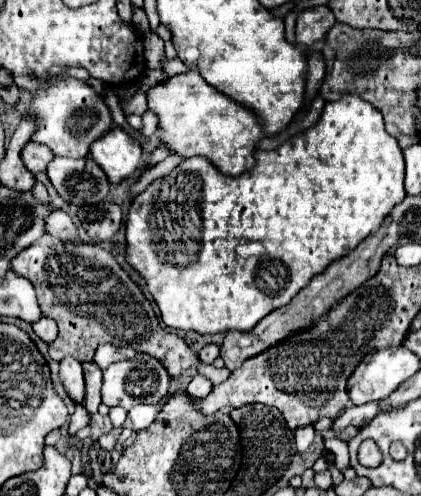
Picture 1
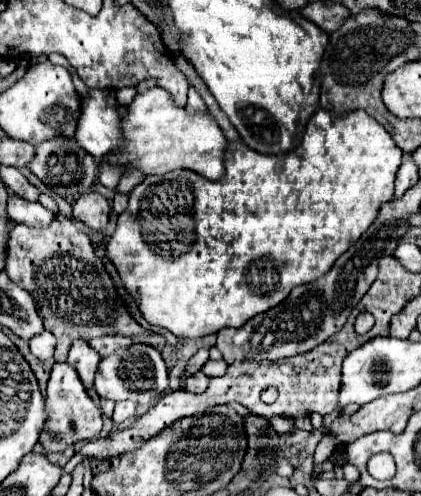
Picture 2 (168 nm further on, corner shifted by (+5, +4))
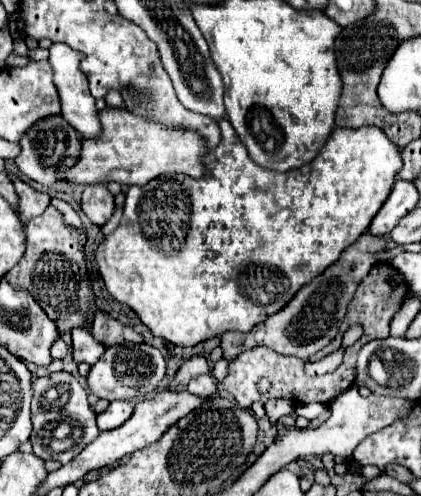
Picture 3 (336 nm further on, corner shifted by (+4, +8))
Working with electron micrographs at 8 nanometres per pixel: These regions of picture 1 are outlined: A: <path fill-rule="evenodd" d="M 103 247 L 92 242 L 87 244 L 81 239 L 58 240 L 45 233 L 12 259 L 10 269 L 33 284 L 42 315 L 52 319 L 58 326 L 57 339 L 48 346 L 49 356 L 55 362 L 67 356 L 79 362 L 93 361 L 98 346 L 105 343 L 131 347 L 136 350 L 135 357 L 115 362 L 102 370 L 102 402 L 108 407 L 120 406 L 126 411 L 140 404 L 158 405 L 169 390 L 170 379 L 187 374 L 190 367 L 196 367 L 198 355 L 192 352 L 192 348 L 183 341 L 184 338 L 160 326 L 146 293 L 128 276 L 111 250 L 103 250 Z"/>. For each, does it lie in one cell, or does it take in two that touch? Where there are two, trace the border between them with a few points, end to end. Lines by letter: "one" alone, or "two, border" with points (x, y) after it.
A: two, border (136, 353), (144, 352), (152, 355), (171, 377)

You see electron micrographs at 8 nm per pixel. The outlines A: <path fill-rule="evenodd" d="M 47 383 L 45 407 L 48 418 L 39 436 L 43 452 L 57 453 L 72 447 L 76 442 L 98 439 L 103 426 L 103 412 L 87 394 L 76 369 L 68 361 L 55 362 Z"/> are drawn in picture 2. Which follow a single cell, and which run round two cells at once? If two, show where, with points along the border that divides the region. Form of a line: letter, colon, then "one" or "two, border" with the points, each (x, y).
A: one

